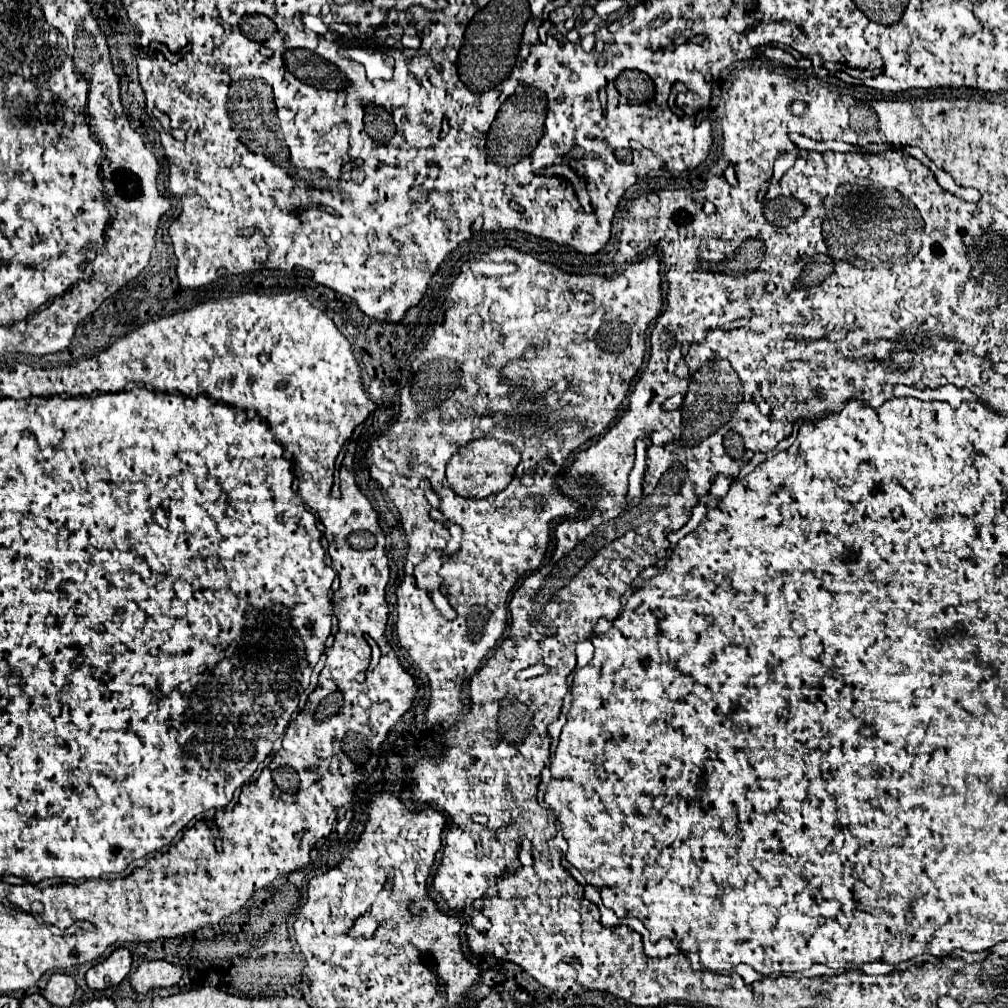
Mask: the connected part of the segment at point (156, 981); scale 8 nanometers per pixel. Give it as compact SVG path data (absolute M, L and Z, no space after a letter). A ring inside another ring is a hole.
M154 960L154 962L144 962L138 966L138 970L130 976L132 988L140 994L146 994L152 988L170 988L178 984L182 976L182 970L168 964L166 960Z

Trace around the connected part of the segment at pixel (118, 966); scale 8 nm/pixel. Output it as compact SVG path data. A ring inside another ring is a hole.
M116 948L108 958L98 962L86 972L86 984L92 990L104 990L108 986L120 984L122 978L130 972L130 950L128 948Z

